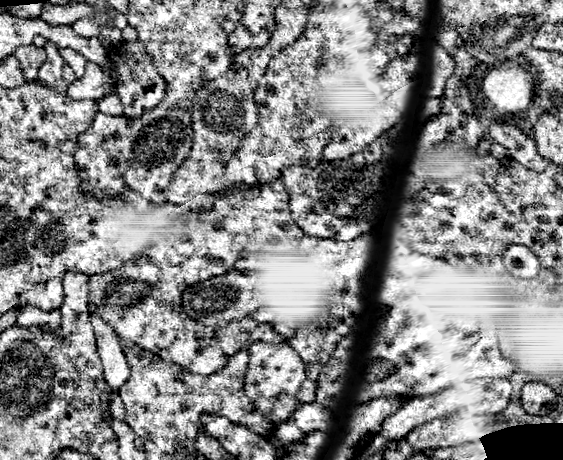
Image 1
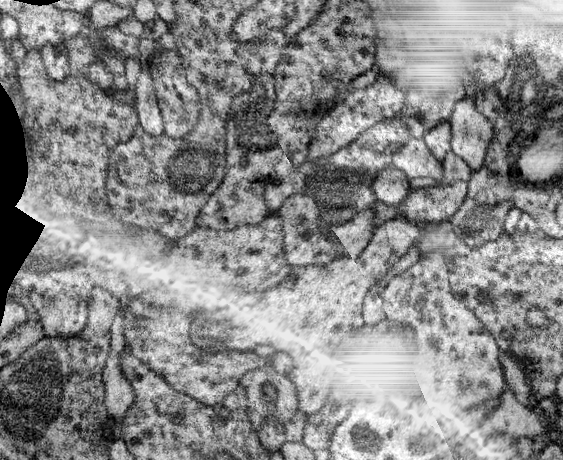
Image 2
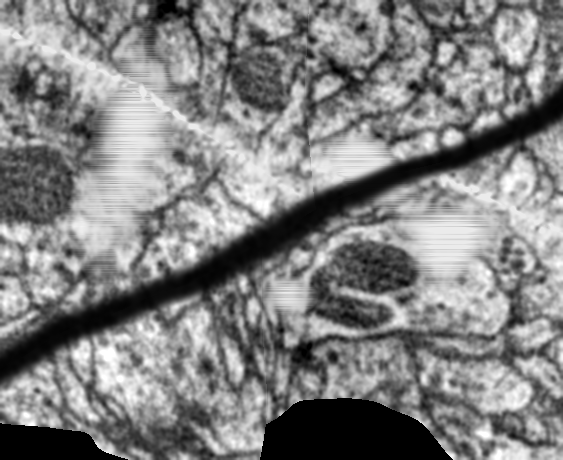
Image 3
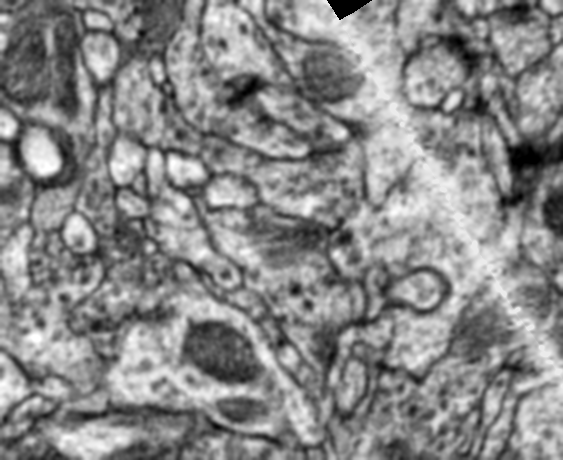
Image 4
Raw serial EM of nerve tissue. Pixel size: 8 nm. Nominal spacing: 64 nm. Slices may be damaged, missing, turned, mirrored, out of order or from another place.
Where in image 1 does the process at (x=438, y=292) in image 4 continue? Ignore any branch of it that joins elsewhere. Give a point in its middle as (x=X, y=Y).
(x=343, y=273)

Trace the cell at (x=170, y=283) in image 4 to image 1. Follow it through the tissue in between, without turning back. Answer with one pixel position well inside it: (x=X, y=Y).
(x=503, y=203)

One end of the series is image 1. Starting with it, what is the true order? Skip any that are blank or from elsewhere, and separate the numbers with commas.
1, 2, 3, 4

